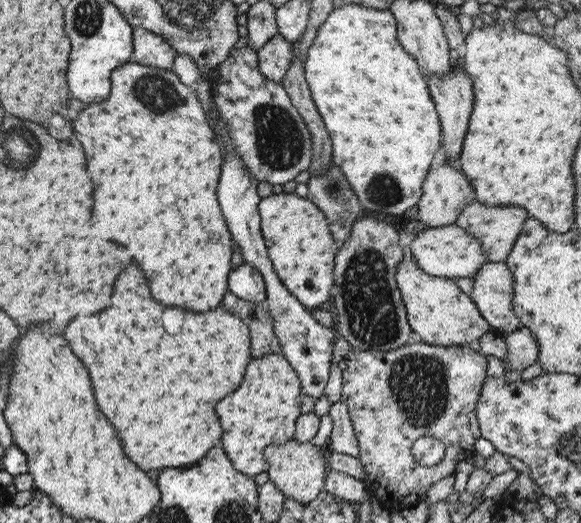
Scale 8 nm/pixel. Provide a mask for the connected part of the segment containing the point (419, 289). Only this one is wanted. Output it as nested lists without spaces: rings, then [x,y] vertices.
[[[412,257],[407,261],[404,259],[398,261],[395,285],[405,308],[405,319],[409,329],[427,345],[466,346],[470,341],[474,341],[490,331],[472,301],[458,289],[452,278],[435,277],[424,273],[414,263]]]

